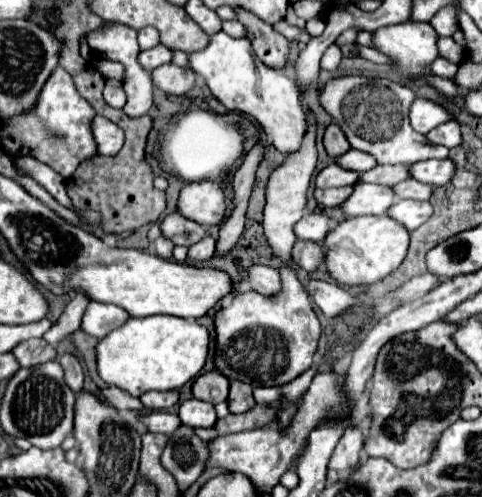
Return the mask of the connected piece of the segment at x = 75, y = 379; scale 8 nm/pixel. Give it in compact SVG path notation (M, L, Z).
M64 354L60 358L60 364L64 368L64 380L66 384L70 386L70 390L74 394L82 392L82 382L84 382L84 372L82 372L82 366L78 362L78 358L74 358L72 354Z

